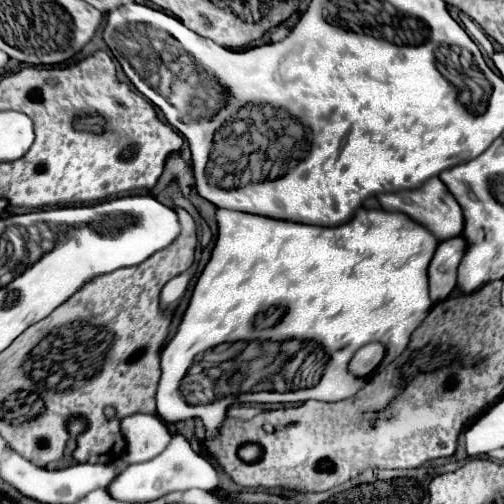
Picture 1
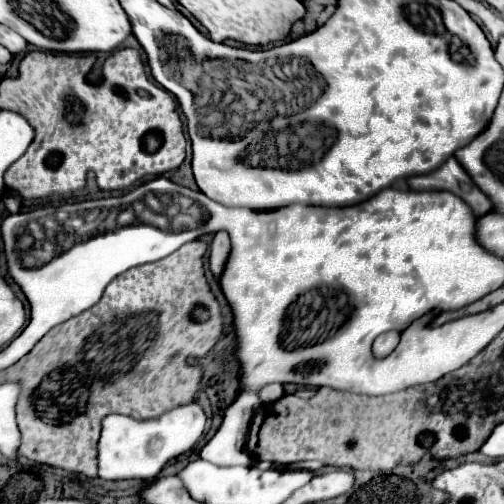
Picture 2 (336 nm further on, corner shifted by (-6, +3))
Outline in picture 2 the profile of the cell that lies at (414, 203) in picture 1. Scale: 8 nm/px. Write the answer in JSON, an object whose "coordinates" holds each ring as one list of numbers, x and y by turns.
{"coordinates":[[449,157,437,171,429,175,409,177,409,189,413,191,451,191,461,197,475,217,483,217,491,211,491,201,477,189,455,157]]}

